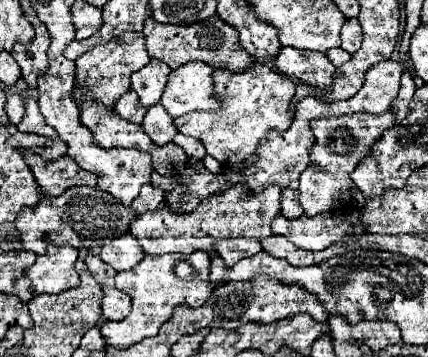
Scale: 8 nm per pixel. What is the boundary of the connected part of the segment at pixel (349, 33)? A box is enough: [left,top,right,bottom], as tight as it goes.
[341,19,363,53]

